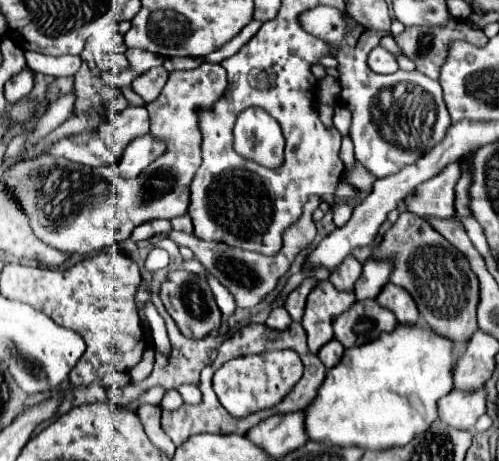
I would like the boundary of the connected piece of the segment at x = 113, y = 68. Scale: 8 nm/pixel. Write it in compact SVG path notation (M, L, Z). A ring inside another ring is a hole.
M108 54L108 56L104 56L104 58L100 60L98 68L110 70L110 72L122 72L122 70L130 68L130 64L128 64L126 54Z

